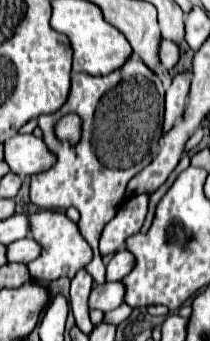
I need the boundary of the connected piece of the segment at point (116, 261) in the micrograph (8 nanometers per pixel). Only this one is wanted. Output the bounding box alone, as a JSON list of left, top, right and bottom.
[105,250,135,282]

